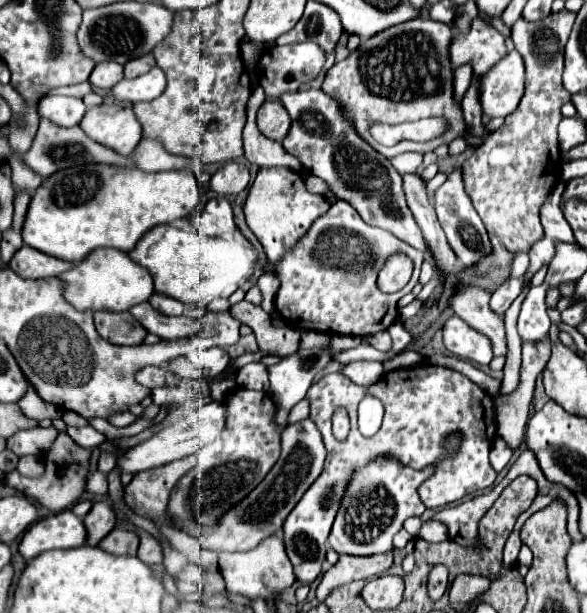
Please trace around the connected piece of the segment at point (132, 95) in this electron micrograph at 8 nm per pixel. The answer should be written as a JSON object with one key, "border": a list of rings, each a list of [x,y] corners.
{"border":[[[153,67],[149,73],[133,79],[121,79],[121,83],[111,87],[111,95],[119,101],[139,103],[151,101],[165,91],[165,75],[159,67]]]}

